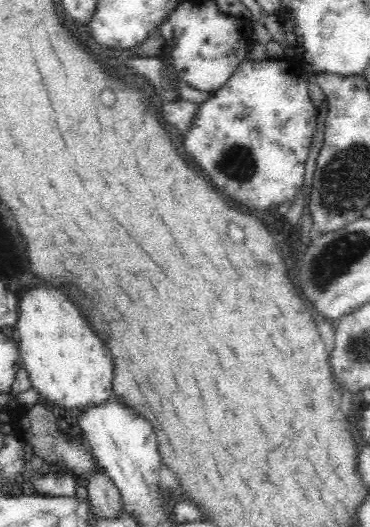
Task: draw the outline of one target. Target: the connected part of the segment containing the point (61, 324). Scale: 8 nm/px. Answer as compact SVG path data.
M38 286L26 292L20 298L20 312L17 314L17 324L22 367L28 373L30 388L36 390L40 400L50 406L66 409L87 409L90 406L105 403L113 394L113 362L110 350L96 336L90 324L86 322L82 310L60 290L52 286Z

